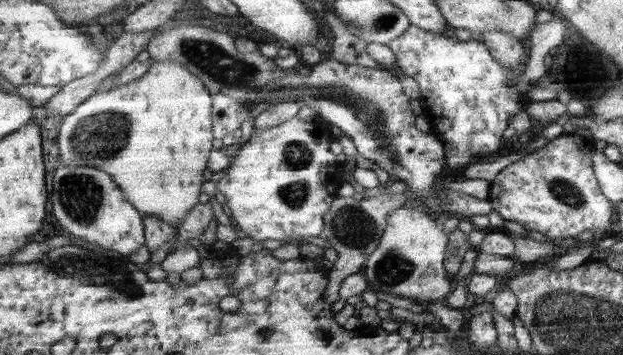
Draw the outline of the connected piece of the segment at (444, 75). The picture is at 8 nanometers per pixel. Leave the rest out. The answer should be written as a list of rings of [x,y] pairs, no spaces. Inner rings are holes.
[[[413,24],[389,46],[396,53],[395,70],[411,76],[419,84],[423,115],[433,126],[433,133],[444,141],[446,164],[450,169],[464,169],[478,157],[496,153],[502,147],[504,131],[512,125],[514,115],[525,111],[522,105],[530,102],[523,89],[515,89],[519,85],[516,79],[524,75],[530,60],[528,51],[522,58],[524,62],[510,71],[478,39],[454,39]]]

